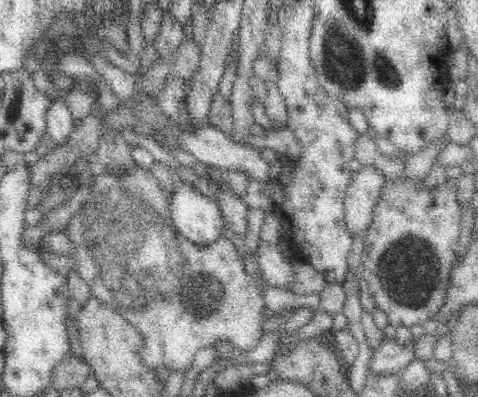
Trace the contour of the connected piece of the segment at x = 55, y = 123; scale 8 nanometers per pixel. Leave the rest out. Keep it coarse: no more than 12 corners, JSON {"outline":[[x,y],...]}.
{"outline":[[65,96],[45,109],[46,134],[63,144],[74,133]]}

